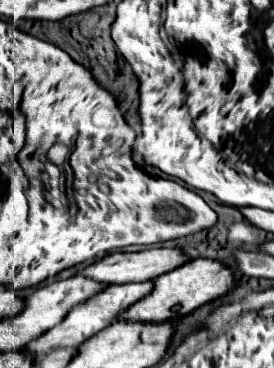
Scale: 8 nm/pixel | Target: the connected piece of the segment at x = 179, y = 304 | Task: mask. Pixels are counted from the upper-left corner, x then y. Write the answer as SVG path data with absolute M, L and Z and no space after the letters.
M197 258L197 260L185 262L183 266L171 270L171 272L165 272L165 274L153 278L151 282L153 282L151 294L137 300L137 304L133 304L125 312L121 312L117 316L117 322L161 324L161 322L167 322L173 318L181 318L181 316L189 314L191 310L203 306L205 302L211 302L211 300L227 294L227 290L233 286L233 274L229 268L225 268L217 260Z

